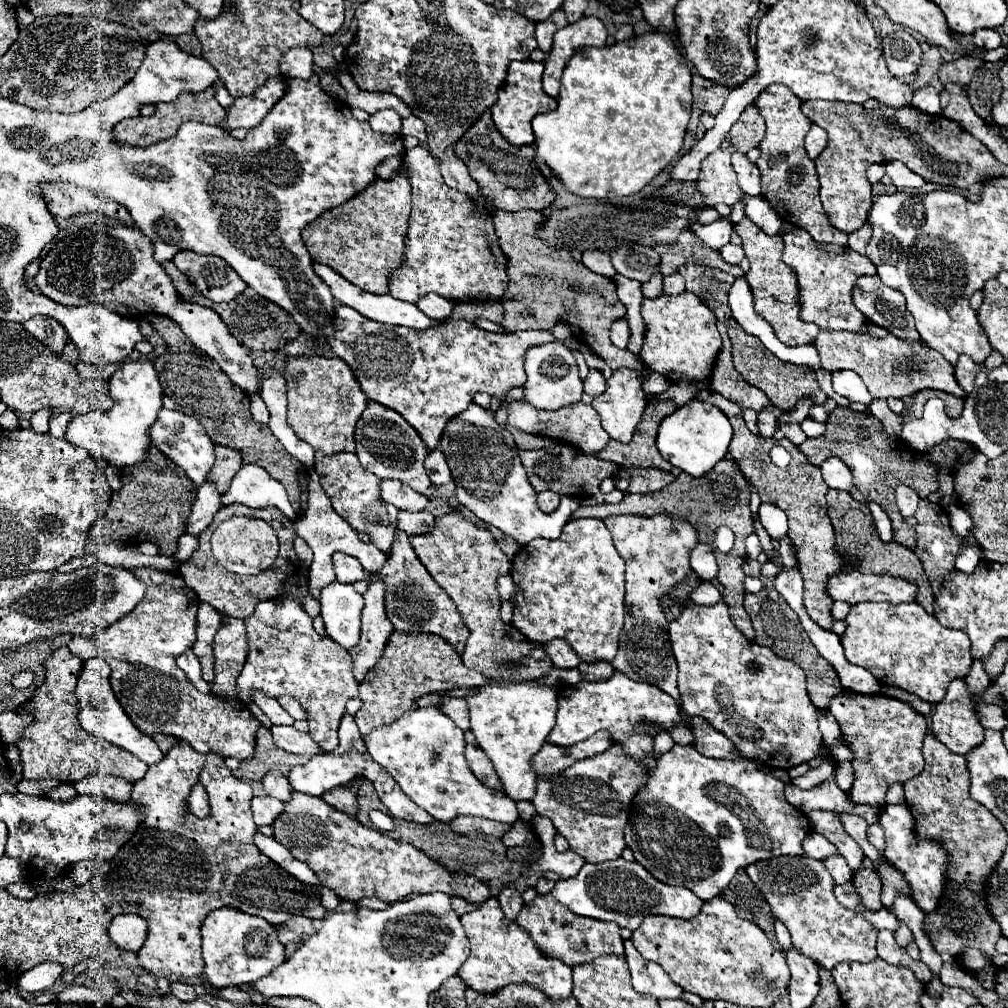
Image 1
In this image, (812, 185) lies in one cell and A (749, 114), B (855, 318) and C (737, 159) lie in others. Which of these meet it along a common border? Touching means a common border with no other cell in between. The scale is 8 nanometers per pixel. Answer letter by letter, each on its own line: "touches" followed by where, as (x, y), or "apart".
A: touches (763, 123)
B: touches (812, 237)
C: touches (759, 177)

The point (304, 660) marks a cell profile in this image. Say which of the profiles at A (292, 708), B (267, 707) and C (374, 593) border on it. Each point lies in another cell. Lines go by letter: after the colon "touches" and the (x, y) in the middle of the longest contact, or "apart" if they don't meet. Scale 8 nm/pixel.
A: touches (298, 702)
B: touches (262, 692)
C: touches (351, 668)

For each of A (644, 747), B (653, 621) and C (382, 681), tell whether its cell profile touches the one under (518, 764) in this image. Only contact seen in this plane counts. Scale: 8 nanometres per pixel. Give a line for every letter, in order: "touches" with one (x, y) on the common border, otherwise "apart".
A: touches (555, 715)
B: apart
C: touches (494, 684)

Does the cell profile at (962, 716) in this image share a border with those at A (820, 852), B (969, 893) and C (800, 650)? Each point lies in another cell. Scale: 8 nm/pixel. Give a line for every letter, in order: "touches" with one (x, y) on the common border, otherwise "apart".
A: apart
B: touches (946, 745)
C: apart

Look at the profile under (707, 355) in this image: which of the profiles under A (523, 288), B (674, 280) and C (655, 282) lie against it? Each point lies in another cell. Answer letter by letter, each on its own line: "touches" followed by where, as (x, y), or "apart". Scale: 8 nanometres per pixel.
A: touches (651, 370)
B: touches (673, 294)
C: touches (654, 297)

